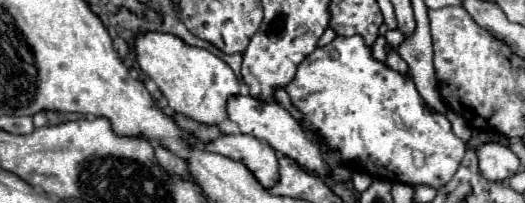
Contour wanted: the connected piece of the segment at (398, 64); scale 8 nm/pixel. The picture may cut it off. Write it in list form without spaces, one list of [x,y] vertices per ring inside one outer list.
[[[394,50],[394,52],[388,52],[388,56],[386,56],[386,64],[388,64],[392,70],[400,72],[402,76],[410,76],[410,68],[408,68],[406,62],[396,54],[396,50]]]

